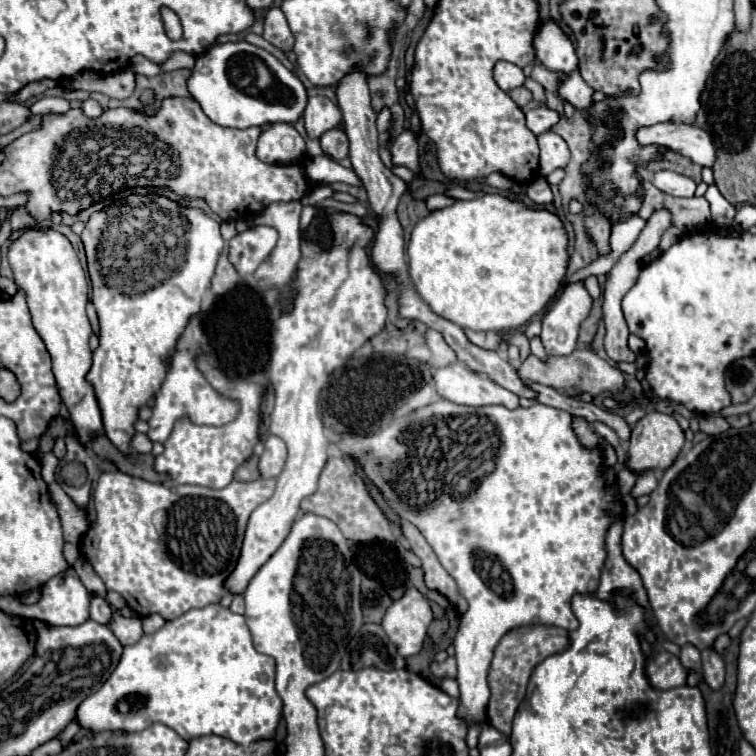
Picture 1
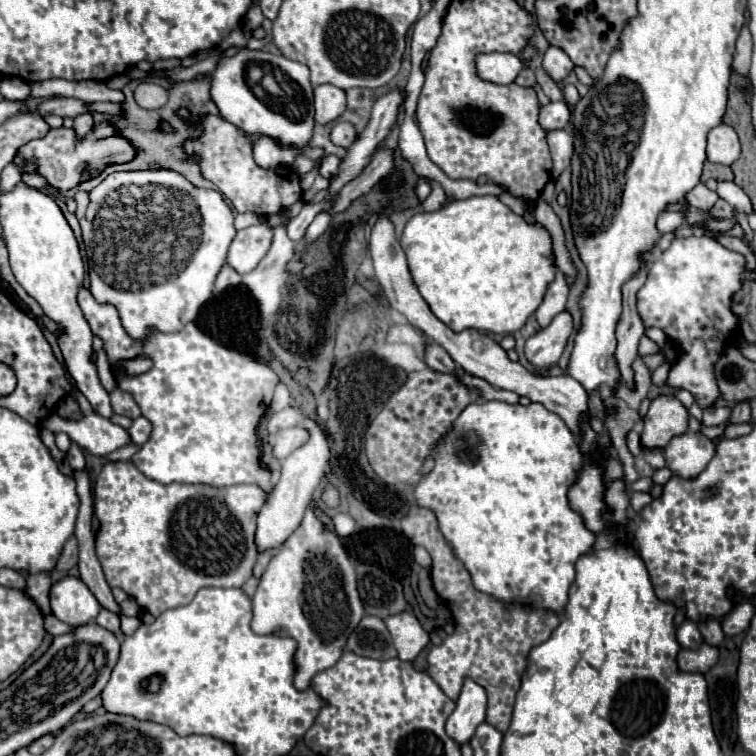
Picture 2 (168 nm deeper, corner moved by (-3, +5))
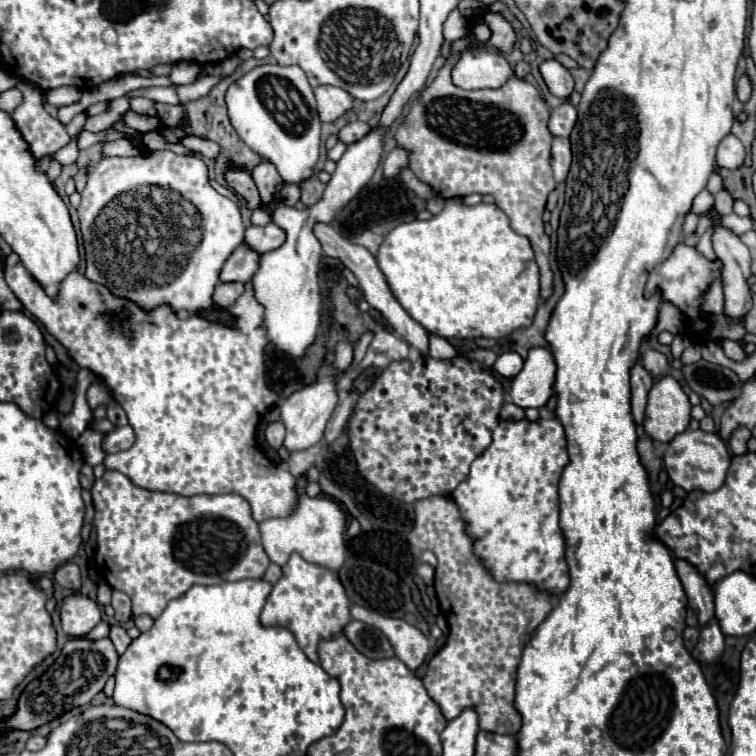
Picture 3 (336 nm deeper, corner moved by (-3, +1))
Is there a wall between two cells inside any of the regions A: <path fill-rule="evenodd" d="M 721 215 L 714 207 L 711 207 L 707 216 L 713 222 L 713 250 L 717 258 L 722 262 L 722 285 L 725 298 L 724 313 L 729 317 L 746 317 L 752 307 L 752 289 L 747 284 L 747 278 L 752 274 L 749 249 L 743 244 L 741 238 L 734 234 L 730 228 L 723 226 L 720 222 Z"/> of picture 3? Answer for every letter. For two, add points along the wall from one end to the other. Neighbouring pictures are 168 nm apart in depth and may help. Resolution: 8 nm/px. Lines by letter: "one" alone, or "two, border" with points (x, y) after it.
A: one

